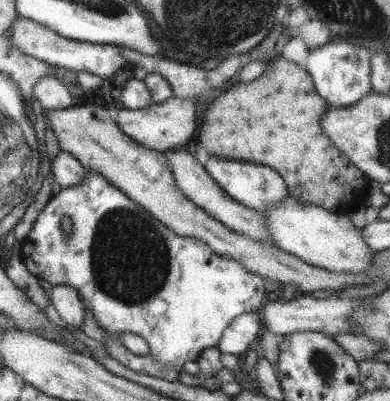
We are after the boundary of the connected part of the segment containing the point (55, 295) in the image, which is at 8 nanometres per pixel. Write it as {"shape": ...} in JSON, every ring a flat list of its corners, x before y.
{"shape":[[55,285,52,286,49,296,51,305,59,314,61,321,73,330,80,330,86,313,77,290,69,285]]}

